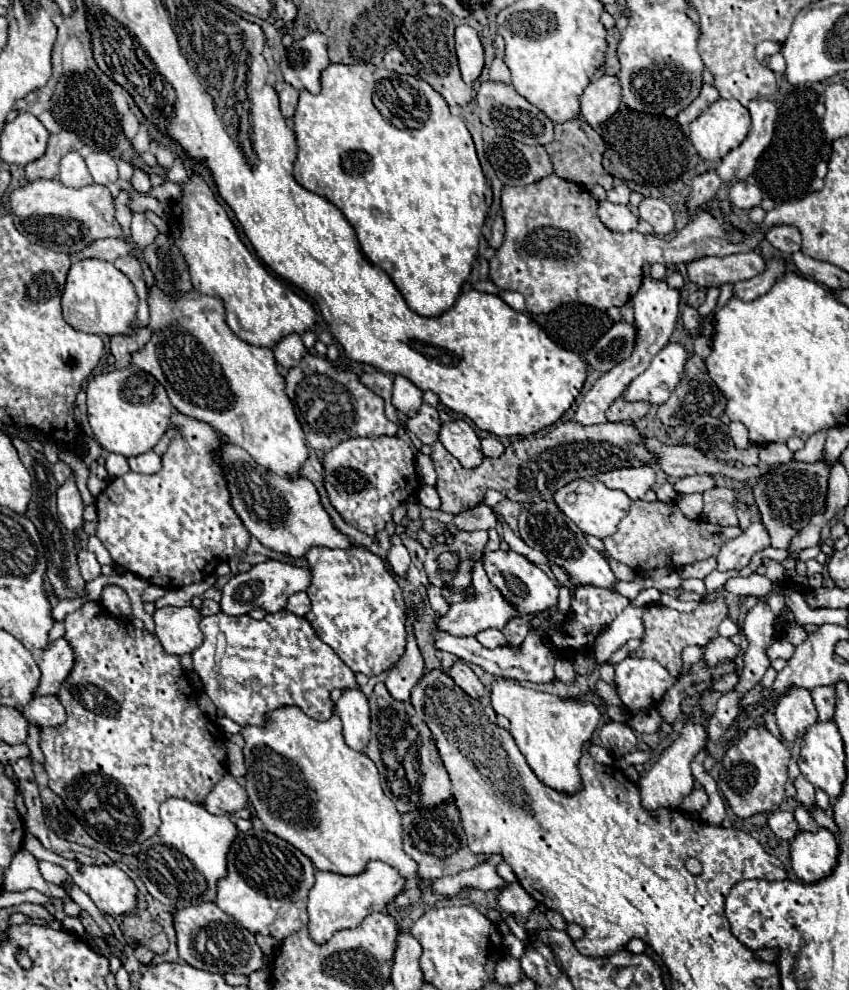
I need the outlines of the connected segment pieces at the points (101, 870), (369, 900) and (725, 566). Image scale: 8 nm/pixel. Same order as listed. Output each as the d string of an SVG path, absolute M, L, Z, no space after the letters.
M26 833L22 844L23 848L29 851L38 860L50 861L54 864L64 867L68 871L68 875L72 877L72 881L94 901L94 905L102 911L102 913L108 913L112 917L116 915L126 915L126 913L132 913L134 907L136 907L136 885L134 881L122 871L118 869L116 865L82 865L78 861L72 861L72 859L65 859L56 855L56 853L48 851L40 843L40 841L30 833Z
M368 861L366 869L358 875L340 875L332 871L318 871L316 883L310 889L308 899L308 927L310 937L316 943L328 941L340 929L354 929L370 913L386 911L388 903L404 889L404 877L390 865L382 861Z
M762 521L750 523L748 529L742 531L736 539L730 539L718 553L718 571L740 571L748 565L750 557L762 549L770 547L770 535Z

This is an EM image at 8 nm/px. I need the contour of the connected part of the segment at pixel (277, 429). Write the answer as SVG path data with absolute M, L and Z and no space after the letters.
M152 285L148 291L148 307L148 329L152 331L152 337L142 349L132 353L132 365L150 373L166 389L174 409L192 419L208 423L226 435L228 441L248 451L250 457L264 469L270 469L282 477L296 477L310 453L292 403L284 393L284 377L276 371L272 351L268 347L250 345L232 333L226 323L226 311L220 297L208 297L198 291L188 291L174 297L172 293L162 291L158 285Z

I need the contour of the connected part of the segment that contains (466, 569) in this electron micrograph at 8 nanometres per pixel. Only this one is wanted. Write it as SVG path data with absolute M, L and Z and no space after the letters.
M464 561L462 567L460 567L460 573L452 579L452 585L454 585L456 589L462 589L462 587L466 587L468 583L472 583L472 581L470 581L470 565L472 565L472 561Z

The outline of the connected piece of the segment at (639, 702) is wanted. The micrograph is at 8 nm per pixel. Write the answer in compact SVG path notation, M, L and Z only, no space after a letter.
M626 657L614 669L614 689L628 713L640 713L658 705L664 693L676 683L676 679L652 659Z

